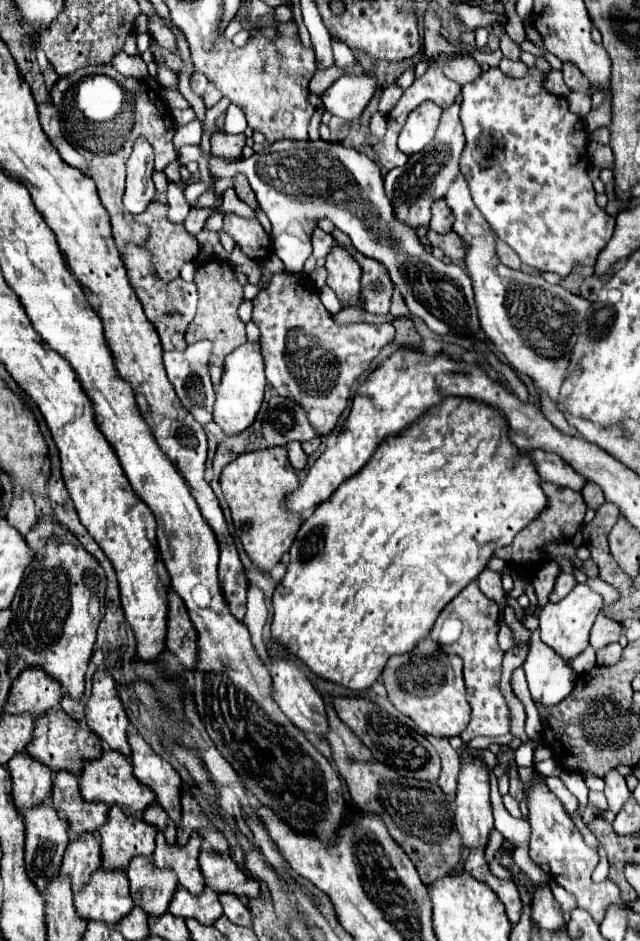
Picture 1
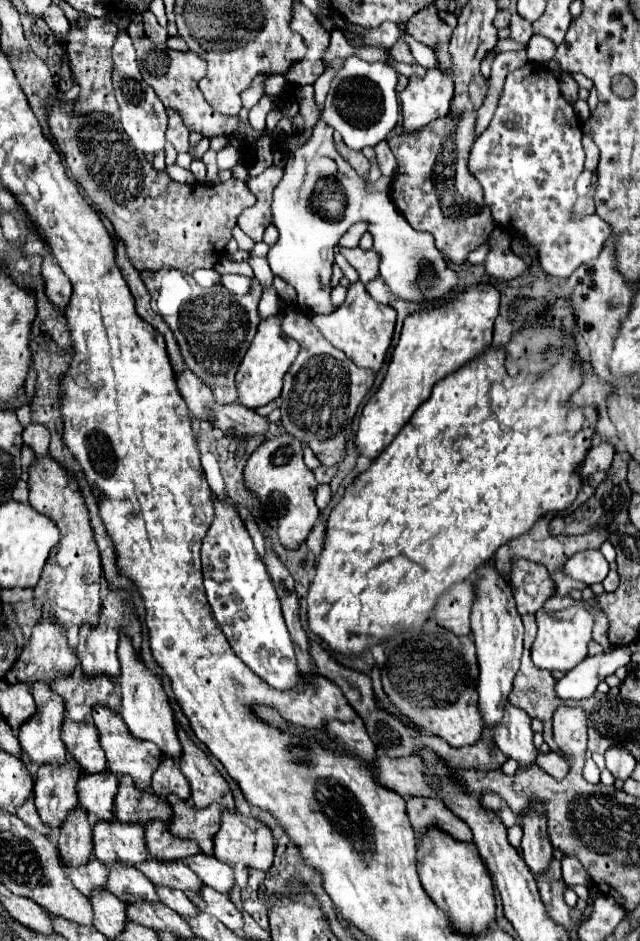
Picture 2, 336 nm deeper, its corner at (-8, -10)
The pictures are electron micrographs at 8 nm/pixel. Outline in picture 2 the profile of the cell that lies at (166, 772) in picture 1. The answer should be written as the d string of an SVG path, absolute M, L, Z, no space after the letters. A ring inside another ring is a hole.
M120 640L118 660L120 660L120 694L122 694L122 710L120 710L120 714L122 714L128 730L140 740L152 740L162 750L162 754L166 754L174 762L178 762L182 748L180 748L178 736L176 736L174 712L172 712L168 696L166 696L166 692L162 688L162 678L152 674L144 666L140 656L132 648L130 640Z

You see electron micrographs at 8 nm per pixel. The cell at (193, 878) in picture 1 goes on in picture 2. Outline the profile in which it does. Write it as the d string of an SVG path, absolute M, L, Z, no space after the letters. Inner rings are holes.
M168 796L170 806L174 808L170 832L178 838L190 838L200 844L200 850L208 856L214 854L214 834L220 828L222 808L218 804L210 804L208 808L194 808L188 800L176 800L176 796Z

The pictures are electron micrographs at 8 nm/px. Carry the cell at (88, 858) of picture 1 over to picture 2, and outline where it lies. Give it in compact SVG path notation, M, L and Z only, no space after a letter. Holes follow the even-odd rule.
M96 772L92 776L80 776L78 780L78 796L80 806L86 808L90 822L96 820L114 820L112 806L114 796L118 792L118 776L112 776L112 772Z

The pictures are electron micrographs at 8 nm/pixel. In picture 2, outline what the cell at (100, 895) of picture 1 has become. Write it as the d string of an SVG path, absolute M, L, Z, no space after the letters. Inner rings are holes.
M102 820L94 824L94 854L110 864L122 860L130 866L144 862L148 856L144 844L144 826L142 824L120 824L120 820Z

